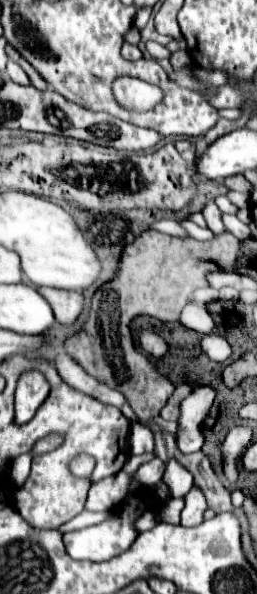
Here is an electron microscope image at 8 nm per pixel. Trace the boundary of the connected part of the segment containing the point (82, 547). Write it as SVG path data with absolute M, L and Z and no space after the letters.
M128 496L124 502L124 510L116 510L116 516L108 522L96 524L96 526L88 526L76 532L66 532L64 534L64 546L66 552L74 558L74 560L90 560L90 562L106 562L122 552L128 550L128 546L134 542L134 538L138 536L138 532L134 530L132 522L144 512L148 510L148 500L144 498L136 498L136 496Z

